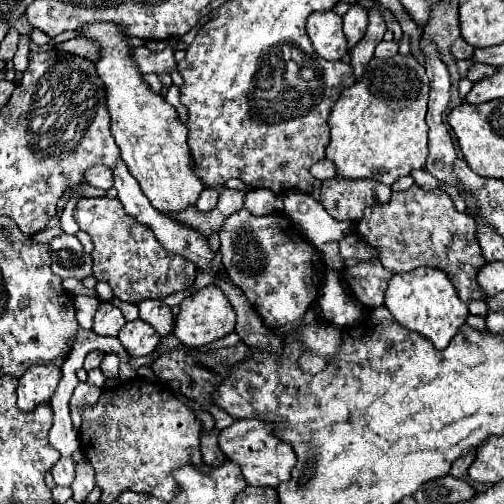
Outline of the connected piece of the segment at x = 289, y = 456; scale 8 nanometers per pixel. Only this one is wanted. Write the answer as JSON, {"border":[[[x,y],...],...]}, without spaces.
{"border":[[[258,419],[234,421],[230,427],[222,429],[218,437],[220,437],[218,447],[230,461],[234,461],[242,469],[242,475],[248,485],[276,489],[282,481],[290,479],[290,471],[296,465],[296,453],[288,443],[272,435],[272,429],[268,423]]]}

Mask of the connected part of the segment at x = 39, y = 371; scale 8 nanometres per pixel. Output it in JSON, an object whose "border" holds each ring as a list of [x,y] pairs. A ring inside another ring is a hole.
{"border":[[[54,365],[30,367],[18,383],[18,409],[34,411],[38,405],[48,403],[62,379],[62,371]]]}

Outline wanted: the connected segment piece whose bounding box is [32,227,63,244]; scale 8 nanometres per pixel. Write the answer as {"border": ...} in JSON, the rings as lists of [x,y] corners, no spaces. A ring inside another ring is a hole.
{"border":[[[54,227],[38,232],[32,238],[39,243],[49,244],[54,237],[62,233],[63,231],[60,227]]]}

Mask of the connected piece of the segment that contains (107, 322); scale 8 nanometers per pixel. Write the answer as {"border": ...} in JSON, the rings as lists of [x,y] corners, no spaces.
{"border":[[[102,301],[96,315],[94,315],[94,327],[92,331],[98,335],[112,335],[116,337],[118,331],[122,329],[122,325],[126,323],[122,311],[118,307],[114,307],[108,301]]]}

